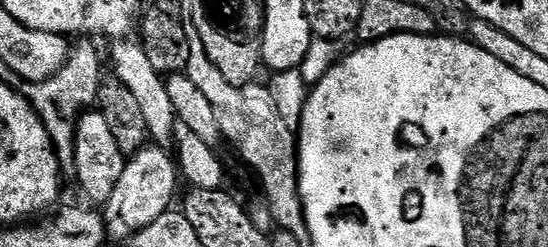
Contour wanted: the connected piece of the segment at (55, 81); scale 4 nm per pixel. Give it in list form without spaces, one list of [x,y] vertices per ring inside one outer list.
[[[80,41],[68,52],[68,60],[53,73],[49,79],[41,83],[25,82],[22,94],[32,108],[38,113],[42,125],[46,125],[46,133],[52,139],[56,156],[61,168],[75,168],[74,145],[76,144],[76,120],[85,109],[91,108],[98,97],[98,89],[102,82],[100,75],[100,55],[96,52],[95,42]]]

